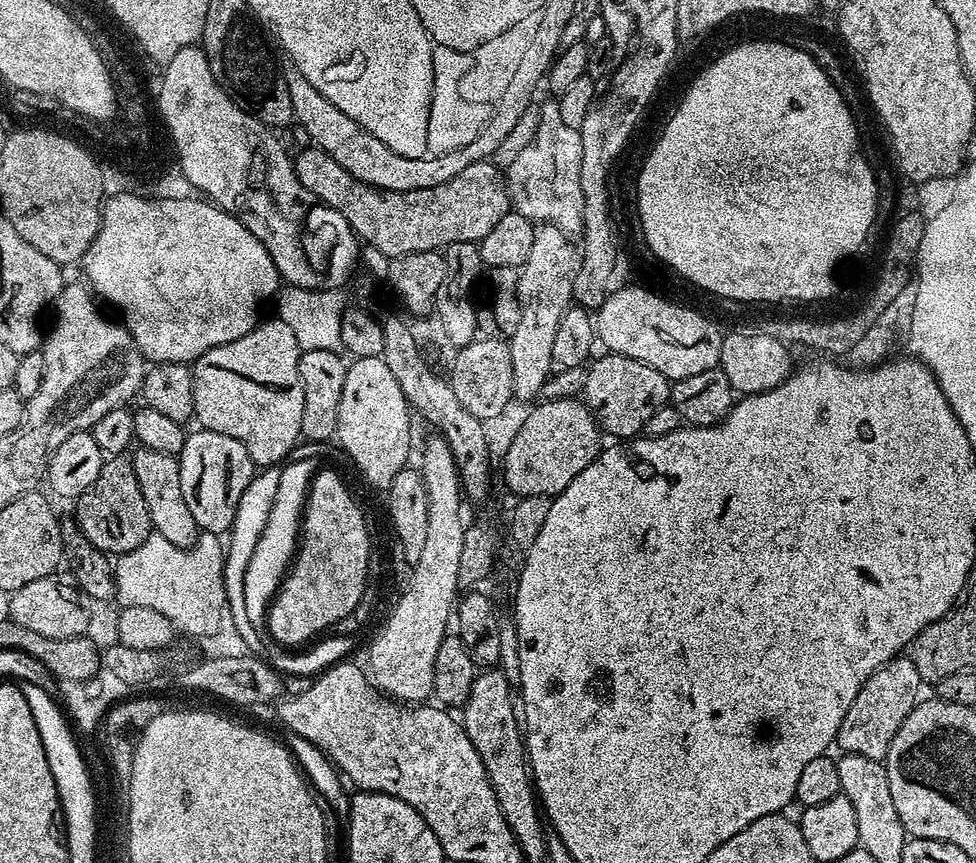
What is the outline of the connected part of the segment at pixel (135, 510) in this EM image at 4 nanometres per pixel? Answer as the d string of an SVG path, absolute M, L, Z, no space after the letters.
M131 455L107 457L98 478L94 478L94 486L90 486L82 495L75 497L74 504L74 519L80 527L80 532L100 552L123 554L142 546L142 542L146 542L146 538L153 535L150 510L146 510L146 498L142 498L142 489L138 487L138 477L134 474Z

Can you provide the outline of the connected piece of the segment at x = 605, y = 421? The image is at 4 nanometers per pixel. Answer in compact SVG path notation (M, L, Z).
M615 354L597 355L587 365L586 384L582 393L584 405L596 417L596 423L612 438L636 438L643 433L646 422L654 410L670 400L670 381L654 366Z

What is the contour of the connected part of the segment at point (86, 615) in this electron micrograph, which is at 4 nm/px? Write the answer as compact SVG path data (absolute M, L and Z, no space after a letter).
M53 574L46 578L38 578L34 582L28 583L27 586L22 586L16 592L11 593L7 597L7 615L14 622L18 622L18 626L26 626L26 630L34 630L34 634L42 634L42 638L62 640L83 636L89 631L87 629L88 623L92 620L92 612L88 609L90 607L89 601L71 579L63 578L64 580L59 580L58 577L59 575Z

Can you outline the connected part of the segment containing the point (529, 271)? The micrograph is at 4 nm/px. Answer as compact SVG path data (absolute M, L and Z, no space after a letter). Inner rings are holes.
M553 224L539 225L532 234L530 254L518 270L518 302L522 318L518 318L518 330L514 330L508 340L510 362L514 365L512 395L517 401L535 401L542 386L553 373L550 357L554 347L554 334L558 334L562 314L573 307L574 278L578 276L581 256L581 249L568 240L571 240L569 233L555 228Z

